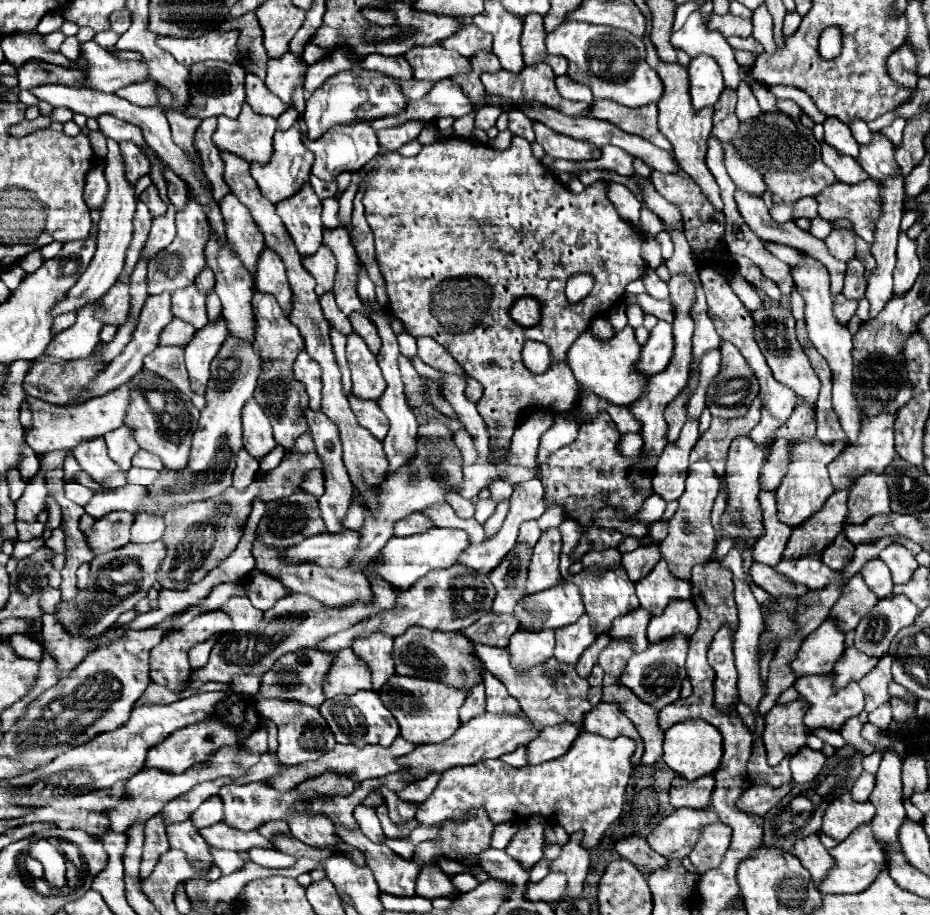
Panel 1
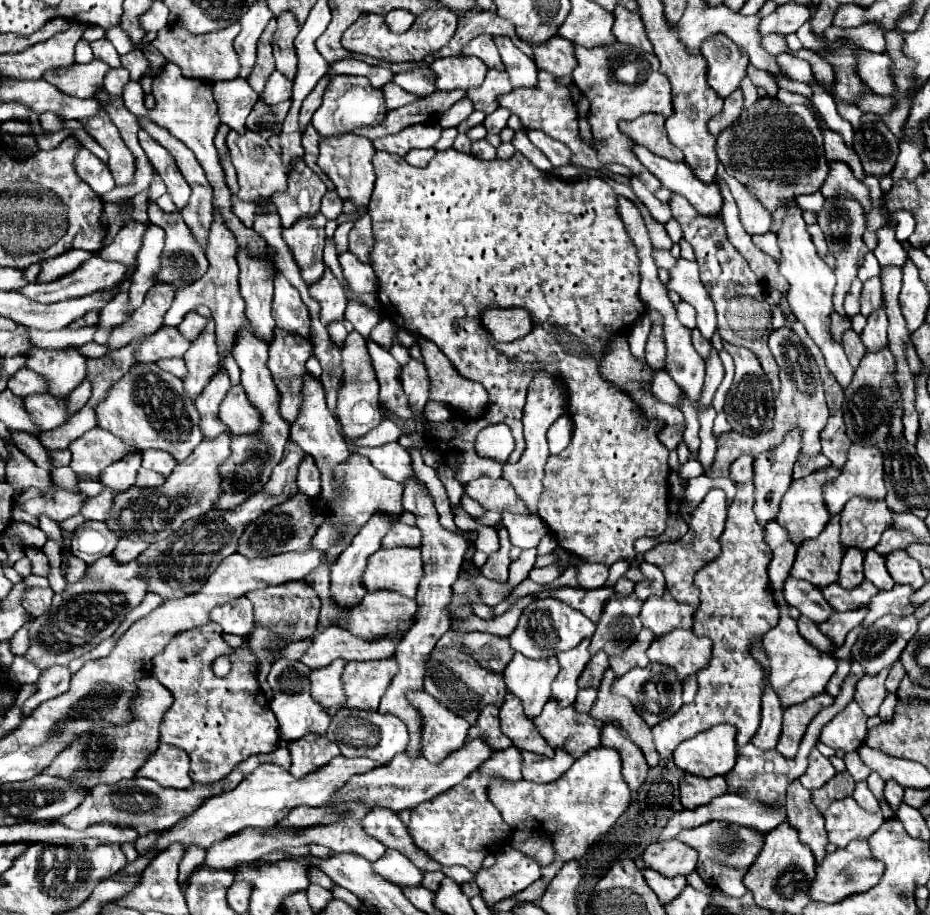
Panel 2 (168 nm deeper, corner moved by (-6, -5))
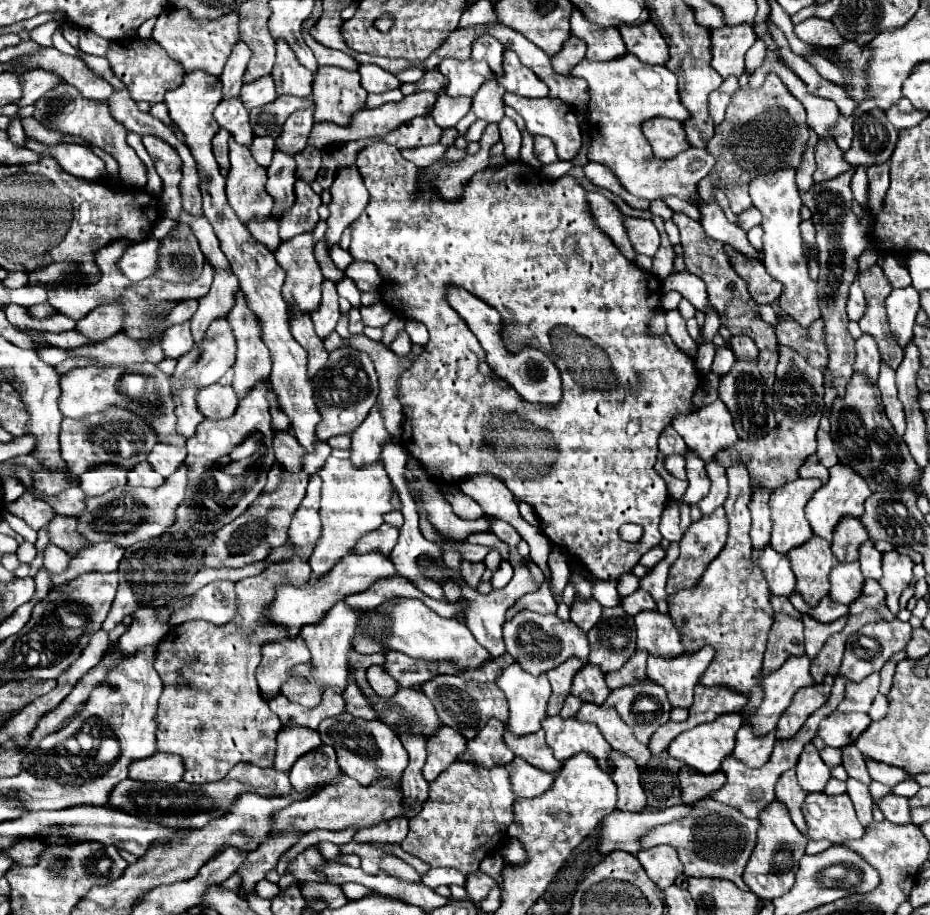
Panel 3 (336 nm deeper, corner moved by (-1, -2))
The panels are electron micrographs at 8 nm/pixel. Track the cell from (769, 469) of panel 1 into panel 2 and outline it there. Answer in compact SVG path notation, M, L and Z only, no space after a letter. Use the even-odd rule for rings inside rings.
M800 454L794 464L794 478L808 476L810 472L814 472L818 468L826 468L826 466L830 466L830 460L826 460L826 456L822 456L822 454L816 454L816 456Z

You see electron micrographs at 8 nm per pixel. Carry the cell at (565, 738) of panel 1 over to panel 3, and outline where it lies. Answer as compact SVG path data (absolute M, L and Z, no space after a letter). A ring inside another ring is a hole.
M515 757L509 765L505 765L505 769L509 771L511 789L515 793L515 799L539 797L555 781L555 775L541 773L541 769L533 769L533 765L529 765L527 761L521 761L519 757Z

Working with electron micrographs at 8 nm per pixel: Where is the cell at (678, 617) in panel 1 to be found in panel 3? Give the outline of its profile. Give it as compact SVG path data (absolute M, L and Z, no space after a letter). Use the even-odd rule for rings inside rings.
M703 647L693 655L673 657L669 661L663 657L649 657L647 675L653 683L661 685L667 691L671 707L689 709L693 703L693 687L699 683L699 677L709 667L711 659L711 647Z

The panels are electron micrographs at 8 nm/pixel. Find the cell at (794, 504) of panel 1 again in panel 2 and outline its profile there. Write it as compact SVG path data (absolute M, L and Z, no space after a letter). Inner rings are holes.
M828 466L824 470L816 470L812 472L810 476L806 478L800 478L800 480L792 480L790 484L790 490L786 492L786 496L782 498L782 504L780 504L780 512L778 512L778 522L782 526L788 528L790 532L790 538L792 542L798 546L802 544L802 540L808 540L808 538L816 538L824 526L828 524L830 520L830 514L828 514L828 508L826 508L826 502L824 502L824 484L828 480L832 480L834 476L838 476L840 470L834 468L834 466Z

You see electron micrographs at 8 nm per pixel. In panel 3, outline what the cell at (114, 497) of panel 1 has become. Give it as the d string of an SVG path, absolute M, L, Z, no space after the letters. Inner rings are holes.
M69 487L57 495L45 495L45 499L53 511L57 515L65 515L65 517L75 517L77 513L81 513L81 509L85 509L85 495L81 493L79 487Z

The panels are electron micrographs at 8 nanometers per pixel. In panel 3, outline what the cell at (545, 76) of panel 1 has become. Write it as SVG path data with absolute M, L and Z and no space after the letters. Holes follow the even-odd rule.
M505 93L503 99L505 99L505 105L513 107L525 119L527 131L531 135L545 135L555 143L557 155L561 161L571 161L577 155L577 151L581 149L581 131L579 131L577 117L575 117L573 109L569 109L569 105L565 105L563 101L553 101L551 97L527 99L527 97L519 97L513 93Z

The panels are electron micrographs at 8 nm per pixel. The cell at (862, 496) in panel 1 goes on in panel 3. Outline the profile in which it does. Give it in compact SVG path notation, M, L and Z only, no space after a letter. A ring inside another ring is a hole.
M845 517L845 521L841 521L841 525L837 525L837 529L833 533L831 551L837 557L837 561L841 561L841 563L857 561L857 557L859 557L857 549L867 539L869 537L865 533L865 527L861 527L861 521L857 517Z

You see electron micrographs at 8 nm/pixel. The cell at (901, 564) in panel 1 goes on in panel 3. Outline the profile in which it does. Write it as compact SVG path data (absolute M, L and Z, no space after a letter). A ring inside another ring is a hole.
M889 551L883 555L883 577L879 579L879 585L885 589L887 607L891 613L899 611L899 597L903 589L913 579L913 561L897 551Z

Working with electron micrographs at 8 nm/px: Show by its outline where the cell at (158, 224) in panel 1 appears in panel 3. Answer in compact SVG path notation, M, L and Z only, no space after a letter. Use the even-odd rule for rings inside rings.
M113 301L109 305L99 305L87 317L77 321L75 331L89 337L91 341L103 341L119 333L123 323L123 309L121 301Z

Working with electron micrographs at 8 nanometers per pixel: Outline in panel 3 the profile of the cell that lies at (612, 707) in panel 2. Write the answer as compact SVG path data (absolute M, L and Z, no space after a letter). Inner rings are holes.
M581 705L581 709L575 715L577 721L583 723L593 723L599 727L601 735L605 737L605 741L619 753L625 753L627 757L631 757L639 767L643 767L649 757L651 751L647 745L641 745L635 737L633 737L633 729L629 729L621 717L617 717L615 709L609 709L605 705Z

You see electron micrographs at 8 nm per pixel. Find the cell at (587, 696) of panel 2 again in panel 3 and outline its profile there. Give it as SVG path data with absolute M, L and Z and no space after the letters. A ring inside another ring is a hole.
M569 695L567 699L565 699L565 703L563 703L563 709L561 709L561 717L563 719L569 719L569 717L575 717L575 711L577 711L577 707L581 707L581 699L577 699L577 697L573 697L573 695Z

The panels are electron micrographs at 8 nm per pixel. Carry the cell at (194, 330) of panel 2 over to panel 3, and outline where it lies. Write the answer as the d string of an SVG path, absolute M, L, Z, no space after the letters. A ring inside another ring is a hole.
M185 321L181 325L173 325L171 329L167 329L165 341L161 339L161 349L165 351L165 357L171 357L171 359L179 359L185 353L189 353L193 349L193 337L191 337L191 329L189 329L189 321Z

